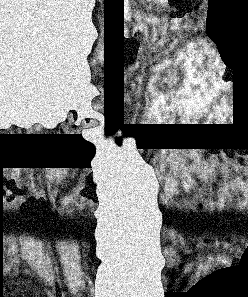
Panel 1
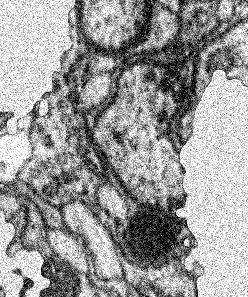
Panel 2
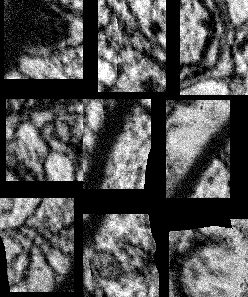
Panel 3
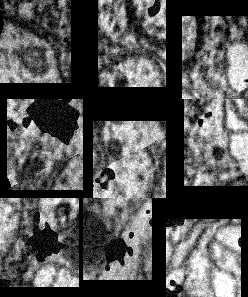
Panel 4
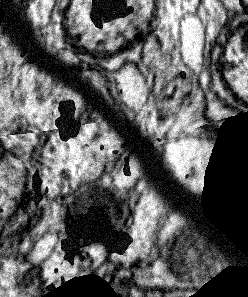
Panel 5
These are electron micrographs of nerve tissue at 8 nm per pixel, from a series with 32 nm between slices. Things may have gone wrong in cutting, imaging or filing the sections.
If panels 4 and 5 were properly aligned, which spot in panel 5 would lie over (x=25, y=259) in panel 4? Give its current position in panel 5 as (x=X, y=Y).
(x=25, y=230)

